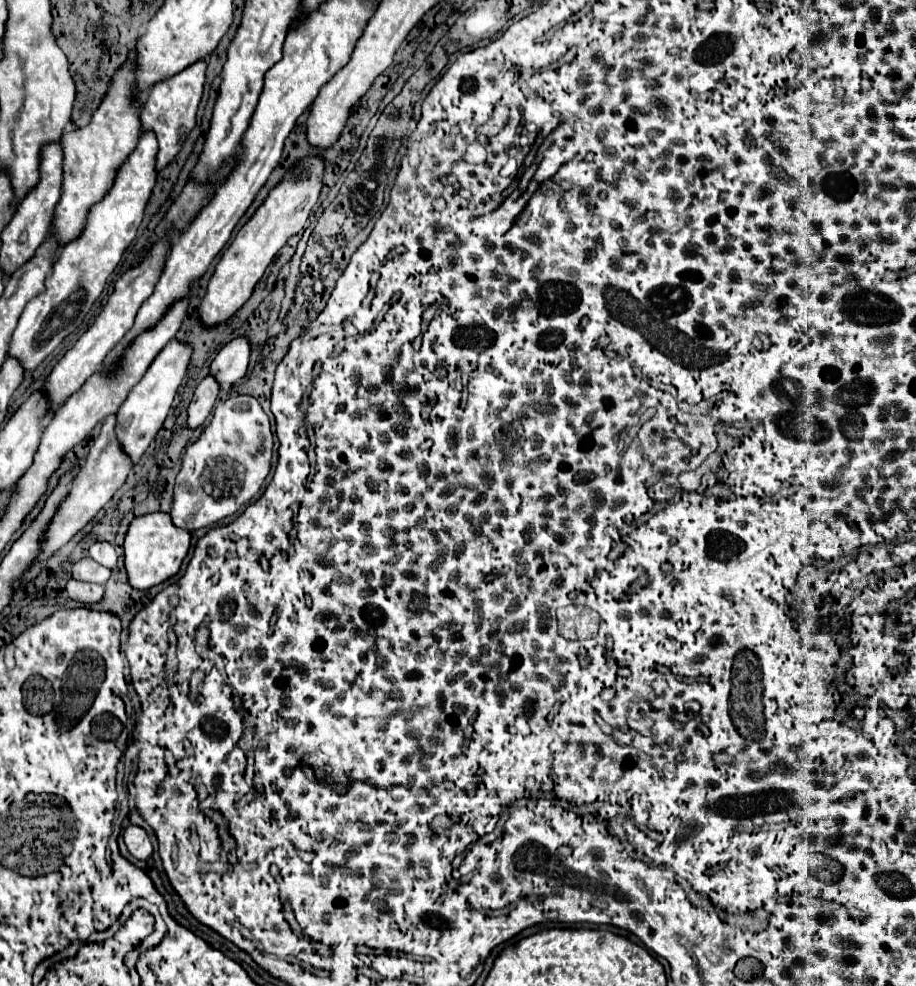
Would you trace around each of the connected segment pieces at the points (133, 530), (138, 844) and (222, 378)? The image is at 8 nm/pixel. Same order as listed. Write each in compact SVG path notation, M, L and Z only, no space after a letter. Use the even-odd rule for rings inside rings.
M159 511L159 513L147 513L141 517L135 517L125 533L125 545L123 545L129 583L135 589L145 591L175 575L189 553L189 541L191 541L191 533L187 529L177 527L171 521L169 513Z
M129 825L129 827L125 829L123 839L125 839L125 845L127 845L127 849L129 849L129 853L131 853L133 857L137 857L137 859L147 859L147 857L151 857L151 851L153 851L151 839L149 839L149 835L147 835L147 831L145 831L143 827L139 827L139 825Z
M247 335L229 341L211 363L211 375L219 379L219 385L233 385L245 377L251 357L251 343Z

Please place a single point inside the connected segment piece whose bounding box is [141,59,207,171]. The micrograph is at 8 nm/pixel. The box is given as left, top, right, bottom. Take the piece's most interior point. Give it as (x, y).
(169, 109)

